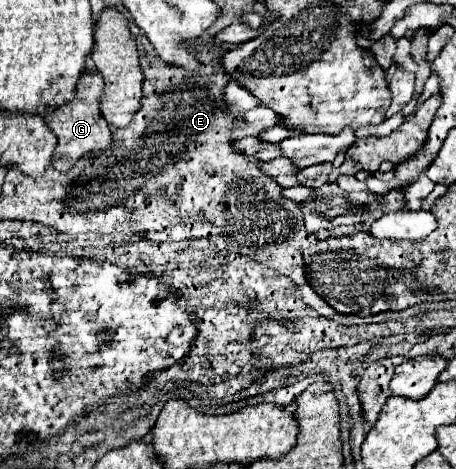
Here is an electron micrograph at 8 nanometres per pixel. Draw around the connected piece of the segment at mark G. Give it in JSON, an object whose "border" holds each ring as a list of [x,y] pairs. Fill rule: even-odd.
{"border":[[[86,70],[84,76],[80,76],[80,82],[76,86],[76,98],[66,106],[62,106],[54,112],[48,112],[46,124],[58,138],[58,146],[56,146],[54,160],[52,160],[52,166],[58,172],[68,172],[82,156],[92,154],[92,152],[100,152],[100,150],[108,150],[112,146],[110,126],[104,120],[104,116],[100,114],[100,106],[96,106],[102,92],[104,92],[102,76],[100,74],[90,74]]]}

